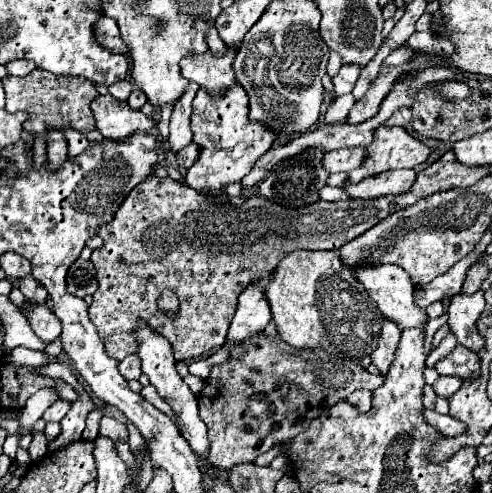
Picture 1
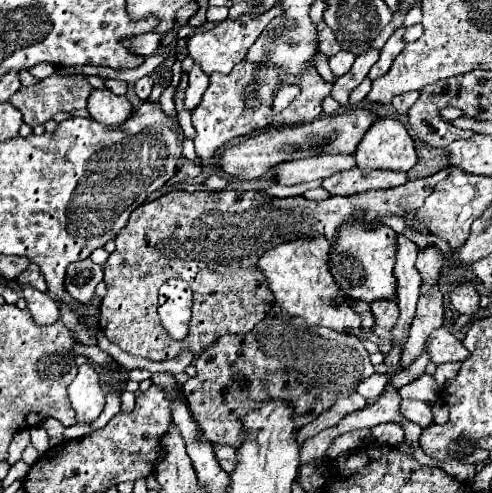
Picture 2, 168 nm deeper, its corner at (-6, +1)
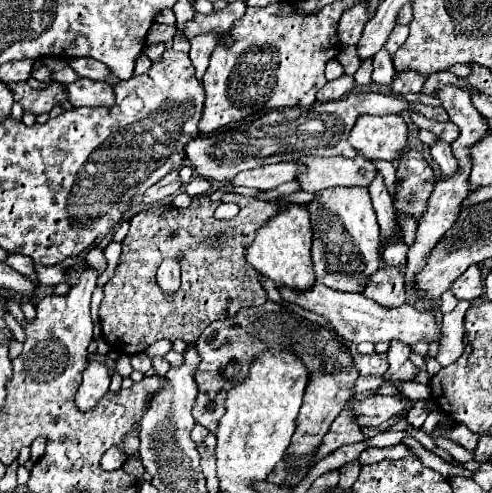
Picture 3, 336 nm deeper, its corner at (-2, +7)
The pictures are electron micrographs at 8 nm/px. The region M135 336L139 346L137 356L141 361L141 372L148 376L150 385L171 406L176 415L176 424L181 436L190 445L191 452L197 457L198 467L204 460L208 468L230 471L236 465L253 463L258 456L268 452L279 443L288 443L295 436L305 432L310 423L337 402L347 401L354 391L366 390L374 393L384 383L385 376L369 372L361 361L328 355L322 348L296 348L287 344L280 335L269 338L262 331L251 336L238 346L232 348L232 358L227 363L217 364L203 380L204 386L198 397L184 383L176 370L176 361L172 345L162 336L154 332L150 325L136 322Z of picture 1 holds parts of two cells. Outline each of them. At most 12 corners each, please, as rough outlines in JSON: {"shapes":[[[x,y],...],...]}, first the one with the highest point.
{"shapes":[[[136,322],[141,372],[171,406],[181,436],[208,468],[198,400],[176,370],[172,345]],[[262,331],[203,380],[209,462],[288,443],[385,376]]]}

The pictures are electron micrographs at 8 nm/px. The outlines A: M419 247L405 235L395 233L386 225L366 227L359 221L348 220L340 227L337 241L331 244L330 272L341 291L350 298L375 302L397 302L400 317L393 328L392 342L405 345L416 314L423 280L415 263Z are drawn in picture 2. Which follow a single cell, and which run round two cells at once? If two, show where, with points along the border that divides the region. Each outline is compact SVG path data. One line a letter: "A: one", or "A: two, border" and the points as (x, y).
A: two, border (397, 235), (394, 263), (396, 300)

